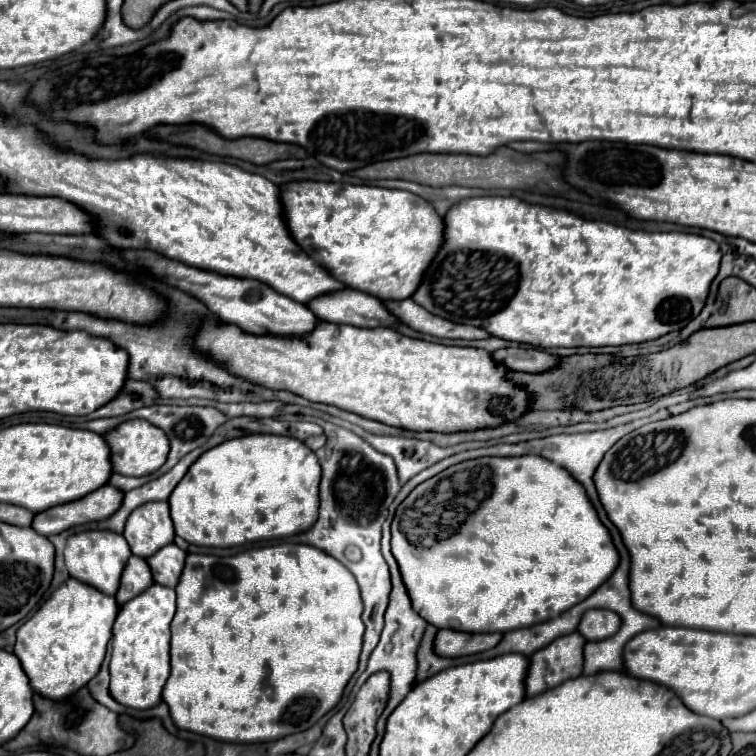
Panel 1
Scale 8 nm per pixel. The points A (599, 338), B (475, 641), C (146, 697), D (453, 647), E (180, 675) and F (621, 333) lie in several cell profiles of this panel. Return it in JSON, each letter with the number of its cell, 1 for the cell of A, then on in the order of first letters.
{"A":1,"B":2,"C":3,"D":2,"E":4,"F":1}

